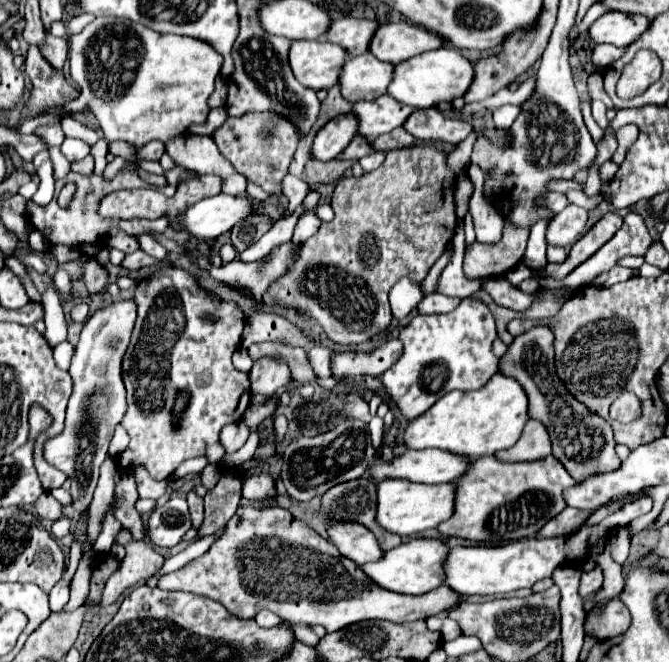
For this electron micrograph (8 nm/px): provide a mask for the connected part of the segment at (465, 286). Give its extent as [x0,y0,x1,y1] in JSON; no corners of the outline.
[436,224,482,297]

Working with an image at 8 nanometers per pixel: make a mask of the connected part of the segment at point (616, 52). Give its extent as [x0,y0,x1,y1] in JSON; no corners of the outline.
[592,45,624,69]

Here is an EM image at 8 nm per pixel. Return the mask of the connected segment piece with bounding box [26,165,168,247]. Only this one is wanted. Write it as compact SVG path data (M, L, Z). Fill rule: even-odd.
M126 165L126 169L122 169L112 181L104 181L102 177L96 177L94 173L88 177L88 175L80 175L80 173L68 173L68 179L59 179L55 182L55 191L50 205L36 205L36 203L30 203L26 201L26 213L28 213L28 221L44 235L44 239L50 243L50 245L68 245L68 247L80 247L82 243L88 243L88 241L102 241L102 237L106 235L106 231L112 227L112 225L118 225L120 229L124 229L128 235L140 235L140 233L148 233L148 229L154 229L154 231L166 231L168 227L168 219L166 217L160 217L160 219L154 219L154 221L148 221L148 219L128 219L128 221L114 221L114 219L102 219L98 215L98 201L102 197L106 197L106 193L112 193L112 191L120 191L120 189L140 189L140 187L150 187L146 181L142 181L134 169L136 165ZM66 183L74 183L76 185L76 193L70 201L70 207L62 209L57 203L57 197L62 187Z

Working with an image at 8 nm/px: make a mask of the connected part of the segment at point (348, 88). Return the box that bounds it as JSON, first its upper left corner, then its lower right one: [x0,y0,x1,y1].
[338,53,392,103]

